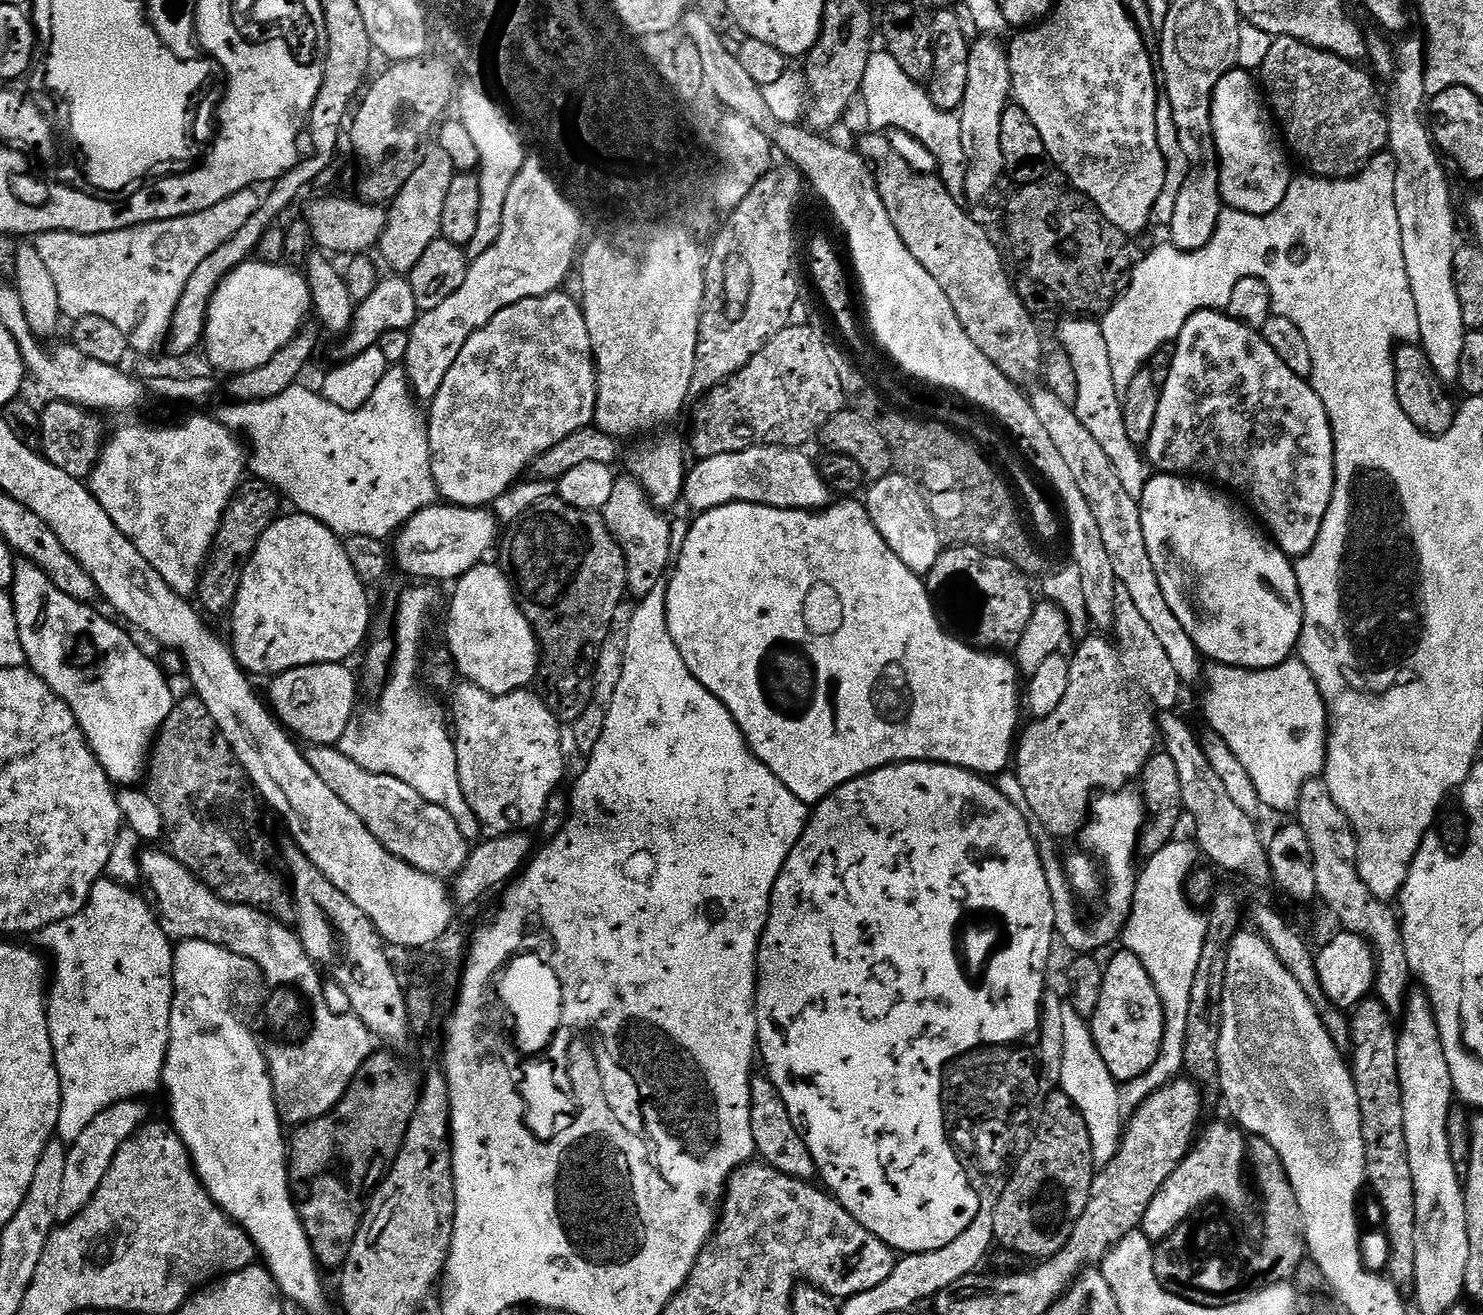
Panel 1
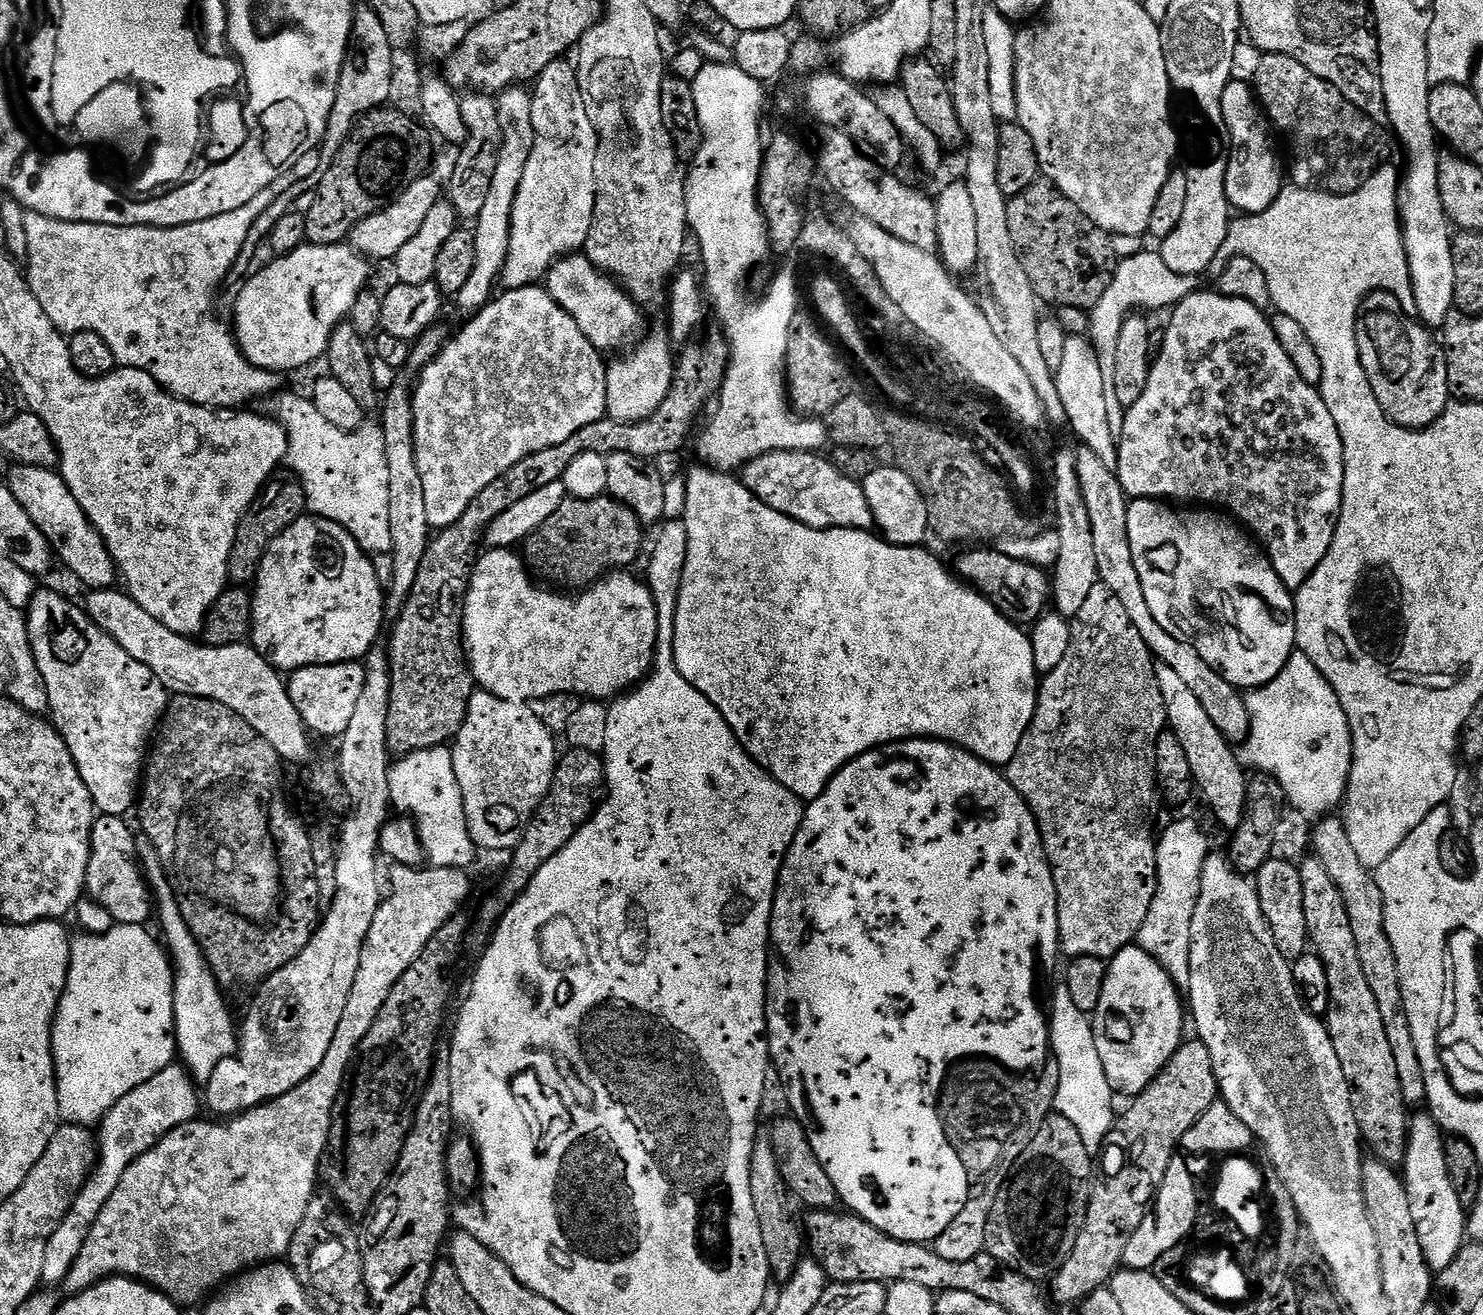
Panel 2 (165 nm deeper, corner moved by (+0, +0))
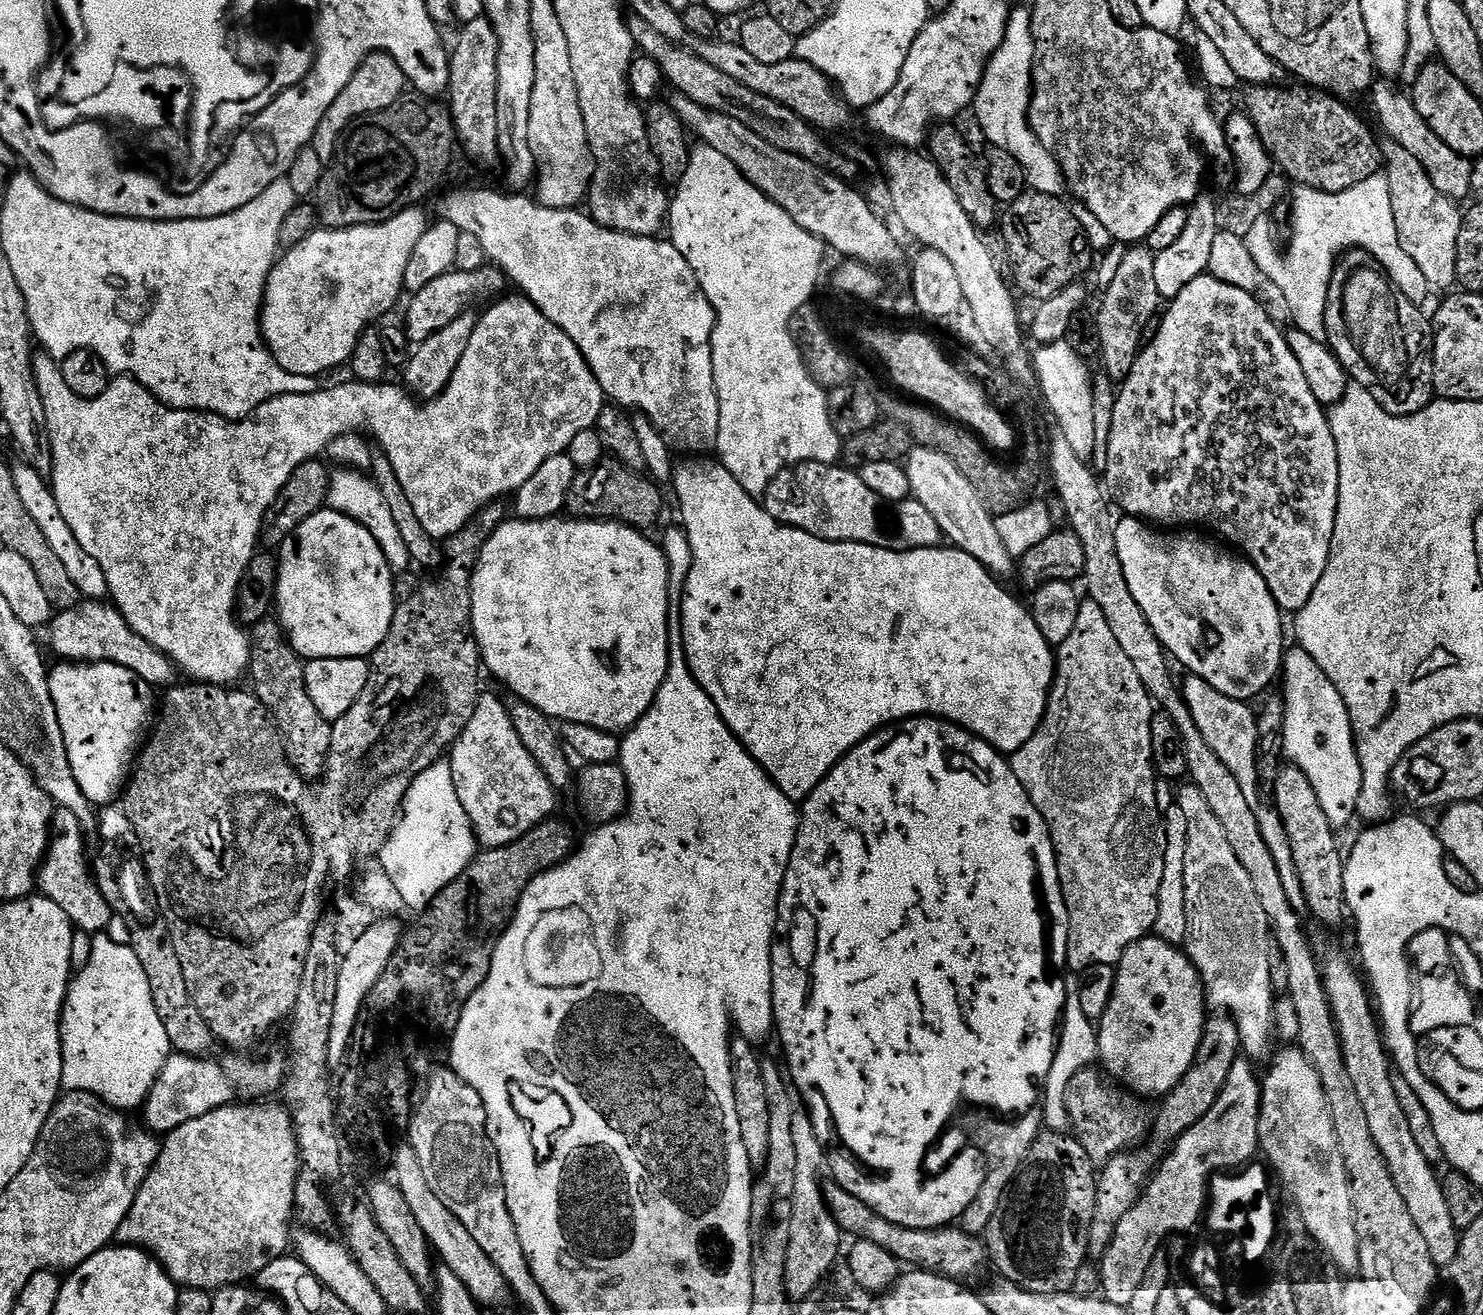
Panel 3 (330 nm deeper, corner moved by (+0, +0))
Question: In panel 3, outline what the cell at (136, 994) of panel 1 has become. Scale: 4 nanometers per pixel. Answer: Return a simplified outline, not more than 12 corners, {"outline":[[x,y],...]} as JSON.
{"outline":[[93,935],[63,1087],[139,1109],[174,1051],[131,943]]}

